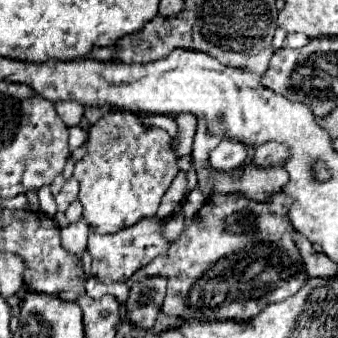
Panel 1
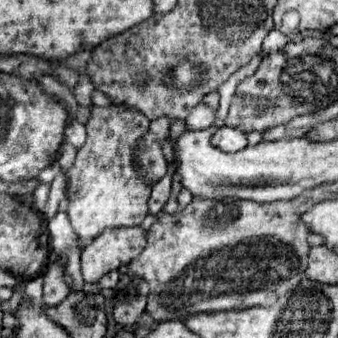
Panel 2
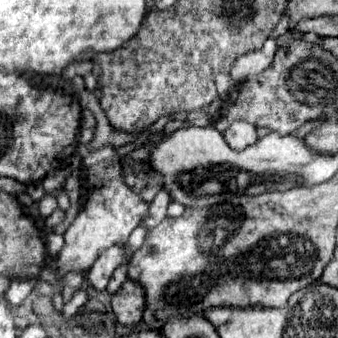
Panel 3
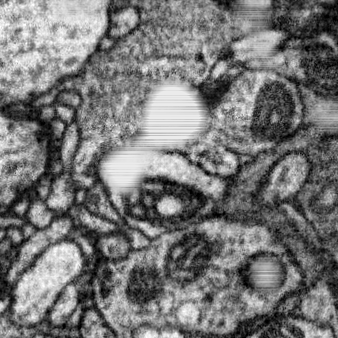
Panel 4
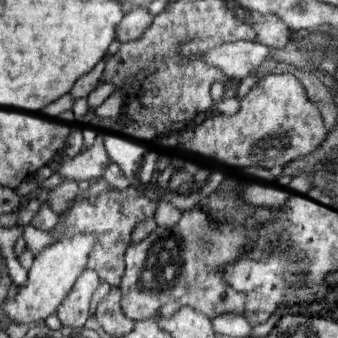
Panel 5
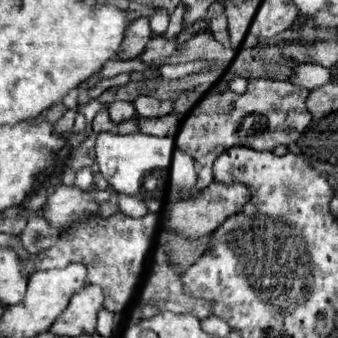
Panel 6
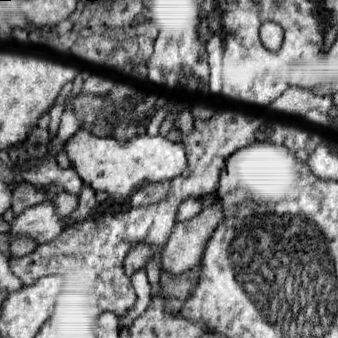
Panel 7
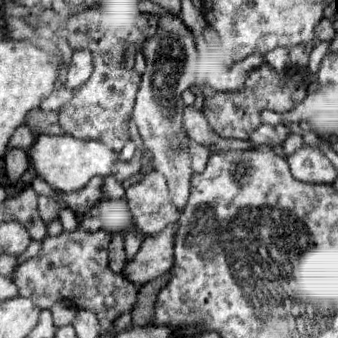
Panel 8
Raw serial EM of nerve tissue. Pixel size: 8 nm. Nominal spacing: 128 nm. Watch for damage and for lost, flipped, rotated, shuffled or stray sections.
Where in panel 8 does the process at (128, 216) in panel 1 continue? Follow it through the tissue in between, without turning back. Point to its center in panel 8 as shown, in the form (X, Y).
(6, 324)

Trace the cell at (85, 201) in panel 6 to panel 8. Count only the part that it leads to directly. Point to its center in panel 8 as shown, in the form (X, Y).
(9, 238)

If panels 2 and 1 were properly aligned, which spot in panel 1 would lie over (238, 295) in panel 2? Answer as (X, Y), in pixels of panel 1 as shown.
(246, 302)

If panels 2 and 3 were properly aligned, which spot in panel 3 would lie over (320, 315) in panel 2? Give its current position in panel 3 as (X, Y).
(333, 310)

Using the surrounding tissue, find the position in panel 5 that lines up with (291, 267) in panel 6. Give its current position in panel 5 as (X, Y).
(306, 264)

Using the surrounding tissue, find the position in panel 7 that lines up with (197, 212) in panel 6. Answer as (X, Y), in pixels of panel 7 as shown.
(212, 220)

